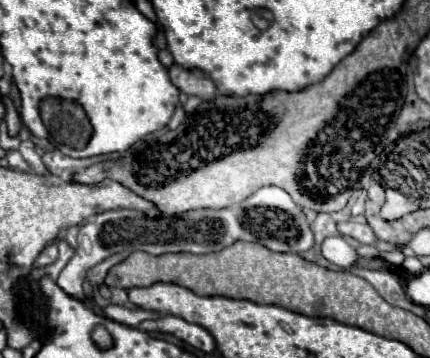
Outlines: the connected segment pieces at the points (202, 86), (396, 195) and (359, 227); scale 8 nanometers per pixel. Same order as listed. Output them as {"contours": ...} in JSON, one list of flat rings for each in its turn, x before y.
{"contours":[[[172,65,170,79,182,93,196,95,202,101,208,101,216,95,214,83,208,77,204,77,204,73,200,73,200,71,186,71,180,65]],[[388,189,388,191,386,191,386,203,384,203,384,207,380,209,380,217,382,217,382,219,392,221,392,219,400,219,400,217,402,217,402,215,400,215,400,205,402,205,400,197,402,197,402,193,396,191,396,189]],[[344,221,344,223,338,223,336,227,338,227,340,235,348,235,348,237,356,239,358,243,366,243,366,245,374,245,376,243,376,235,374,235,374,231,366,223]]]}

